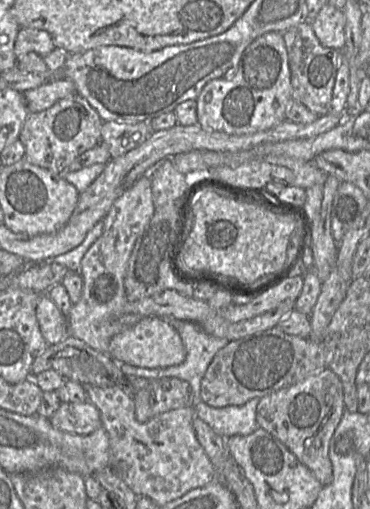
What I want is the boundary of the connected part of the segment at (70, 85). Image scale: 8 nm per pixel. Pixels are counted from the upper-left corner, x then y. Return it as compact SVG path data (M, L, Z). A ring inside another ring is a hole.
M59 77L27 90L23 95L29 112L36 113L50 108L60 99L74 93L77 93L74 83L66 77Z

